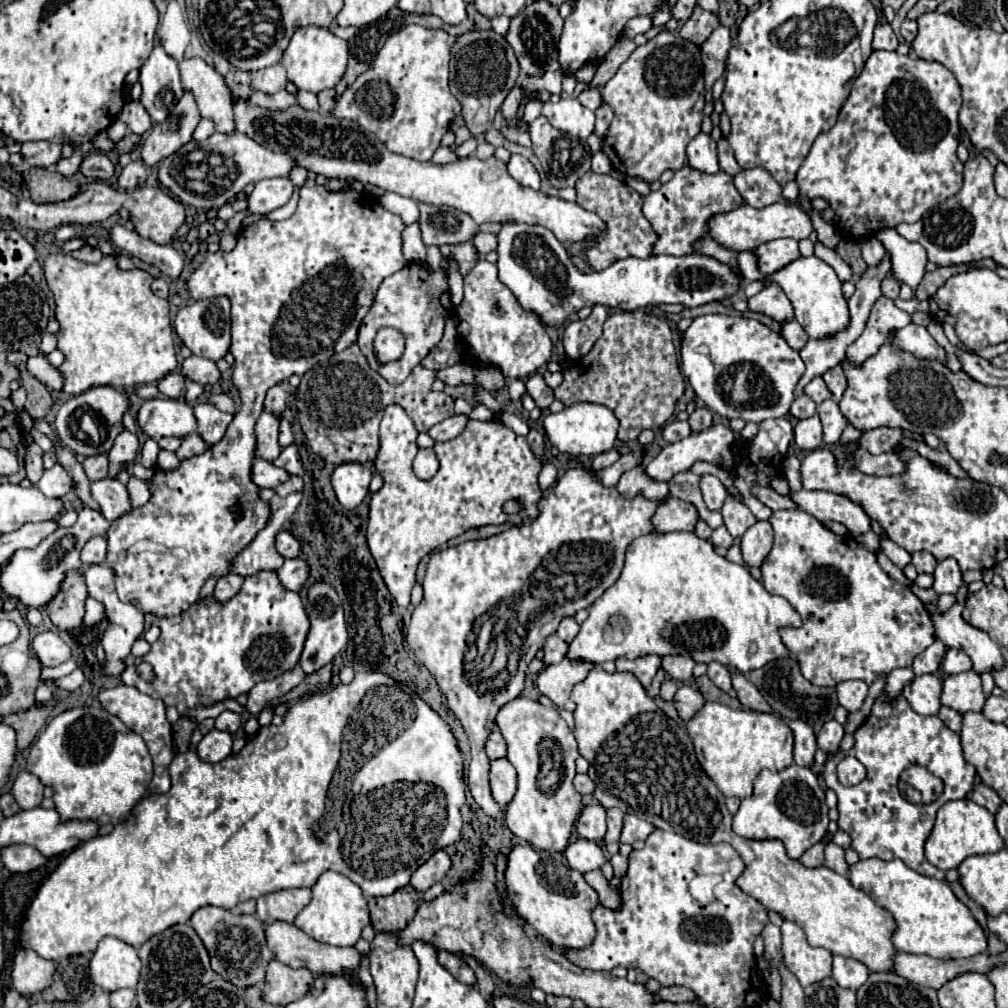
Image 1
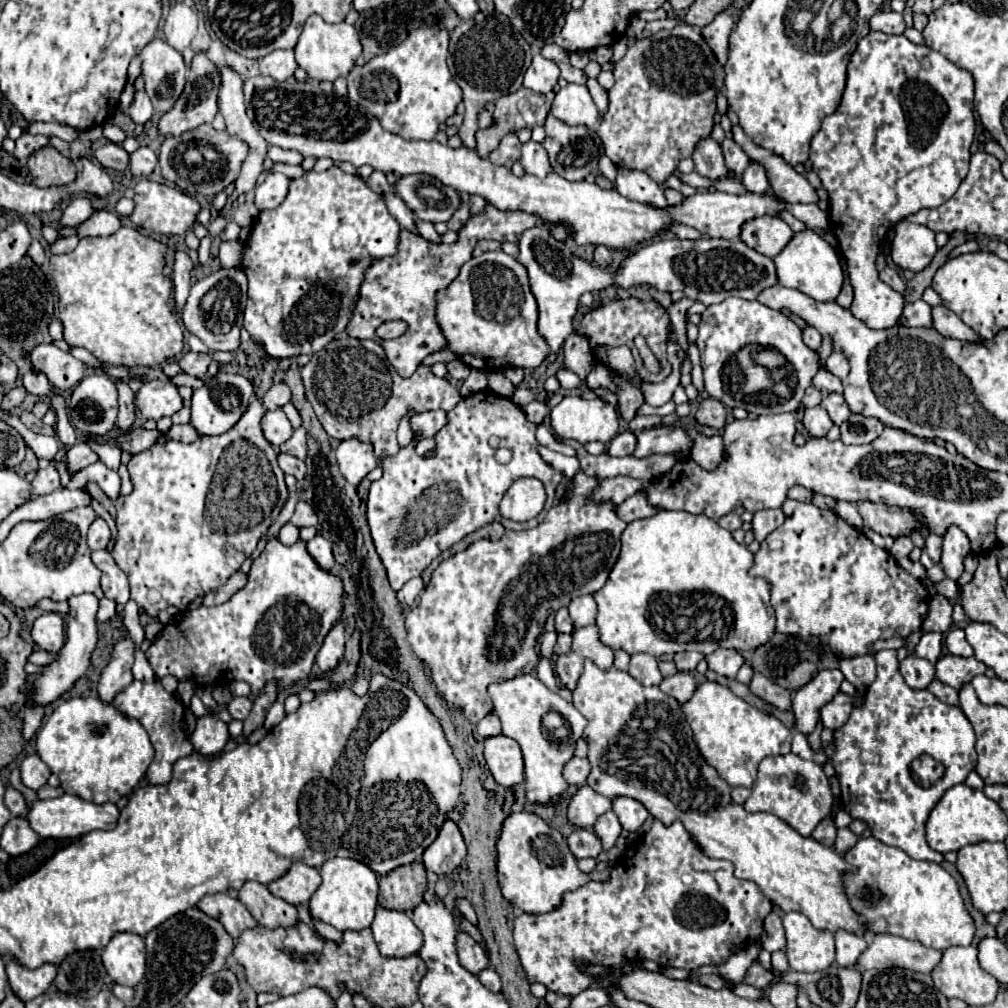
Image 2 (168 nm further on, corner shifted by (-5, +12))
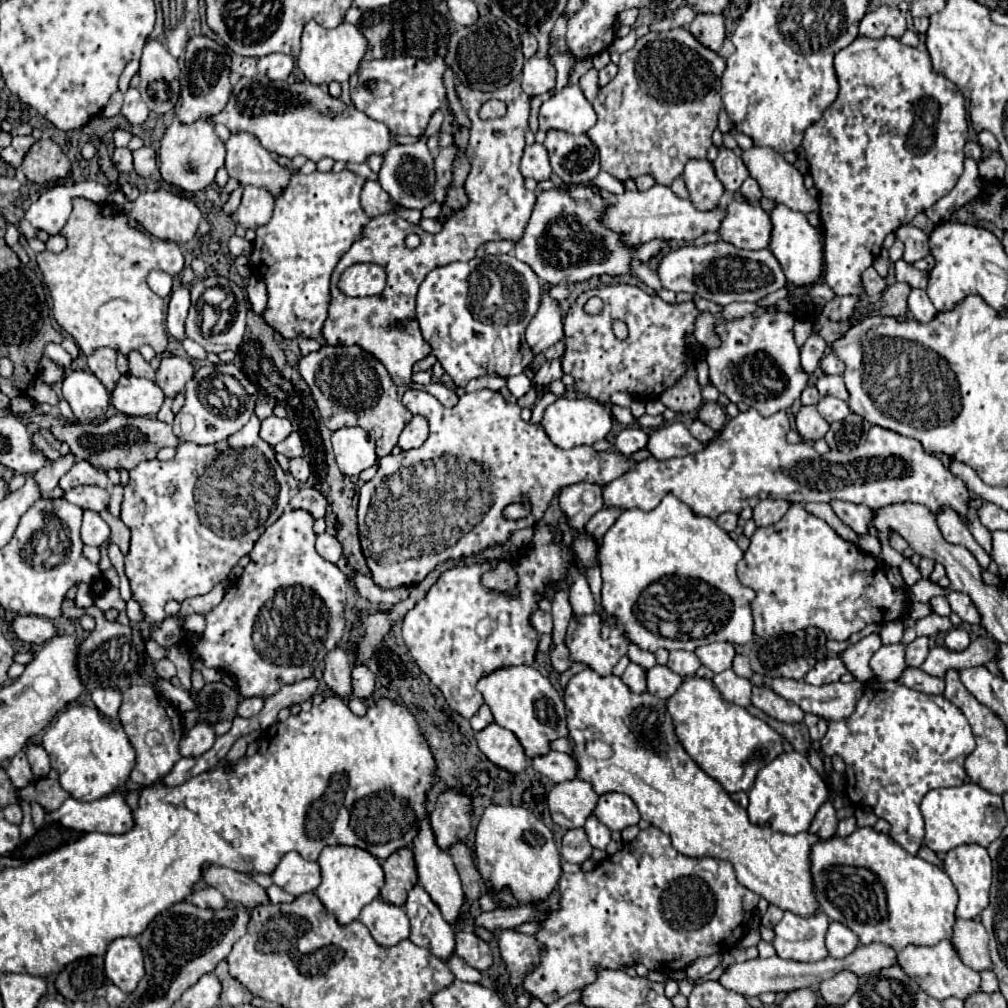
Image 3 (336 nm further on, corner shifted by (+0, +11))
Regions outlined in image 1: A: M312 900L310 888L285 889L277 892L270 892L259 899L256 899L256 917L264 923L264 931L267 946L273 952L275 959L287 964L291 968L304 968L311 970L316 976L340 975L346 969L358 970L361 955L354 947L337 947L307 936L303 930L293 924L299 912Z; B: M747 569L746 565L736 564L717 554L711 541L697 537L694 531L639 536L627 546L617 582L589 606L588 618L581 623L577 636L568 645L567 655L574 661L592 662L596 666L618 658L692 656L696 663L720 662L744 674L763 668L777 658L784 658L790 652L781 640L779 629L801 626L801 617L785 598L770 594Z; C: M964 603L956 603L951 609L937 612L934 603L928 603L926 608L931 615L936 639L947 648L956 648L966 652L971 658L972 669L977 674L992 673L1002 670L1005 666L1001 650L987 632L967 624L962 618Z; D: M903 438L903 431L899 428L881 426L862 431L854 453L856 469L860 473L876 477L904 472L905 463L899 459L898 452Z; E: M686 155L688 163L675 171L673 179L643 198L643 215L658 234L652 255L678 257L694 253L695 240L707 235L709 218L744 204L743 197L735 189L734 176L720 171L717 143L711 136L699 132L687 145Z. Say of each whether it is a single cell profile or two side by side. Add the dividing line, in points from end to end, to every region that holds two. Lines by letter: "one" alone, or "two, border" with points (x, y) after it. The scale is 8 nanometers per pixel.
A: two, border (292, 923), (276, 920), (264, 925)
B: one
C: one
D: two, border (858, 447), (862, 447), (873, 454), (882, 453), (895, 446), (899, 447)
E: two, border (687, 163), (705, 173), (720, 171)

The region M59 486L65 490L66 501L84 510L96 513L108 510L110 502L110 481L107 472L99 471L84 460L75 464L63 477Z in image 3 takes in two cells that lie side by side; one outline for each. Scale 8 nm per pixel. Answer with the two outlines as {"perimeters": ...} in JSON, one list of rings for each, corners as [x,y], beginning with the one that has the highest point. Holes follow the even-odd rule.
{"perimeters":[[[[76,460],[75,464],[63,477],[61,477],[59,486],[65,492],[79,486],[95,485],[97,487],[108,488],[110,481],[107,472],[99,471],[84,460]]],[[[95,485],[79,486],[64,493],[66,501],[72,505],[77,505],[84,510],[95,511],[96,513],[108,510],[110,502],[110,487],[103,488]]]]}

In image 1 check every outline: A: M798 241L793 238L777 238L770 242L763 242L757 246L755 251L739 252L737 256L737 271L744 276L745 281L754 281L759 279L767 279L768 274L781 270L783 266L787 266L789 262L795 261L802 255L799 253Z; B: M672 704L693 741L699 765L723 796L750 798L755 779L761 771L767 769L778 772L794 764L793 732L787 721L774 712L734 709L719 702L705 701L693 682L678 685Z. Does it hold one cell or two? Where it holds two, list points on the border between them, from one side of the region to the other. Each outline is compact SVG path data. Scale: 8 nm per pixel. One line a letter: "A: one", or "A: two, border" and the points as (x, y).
A: two, border (754, 251), (758, 269), (766, 275)
B: two, border (706, 701), (695, 713), (685, 724)

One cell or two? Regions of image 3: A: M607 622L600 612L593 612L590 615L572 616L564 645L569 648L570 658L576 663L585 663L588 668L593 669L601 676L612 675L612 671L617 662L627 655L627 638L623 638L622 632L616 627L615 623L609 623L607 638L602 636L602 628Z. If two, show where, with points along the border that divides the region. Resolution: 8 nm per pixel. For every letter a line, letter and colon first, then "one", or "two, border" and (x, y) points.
A: one

